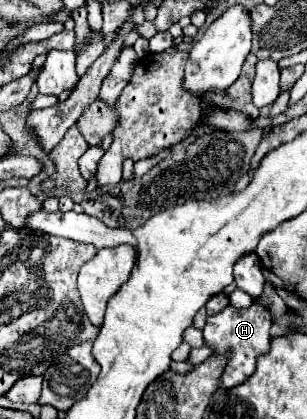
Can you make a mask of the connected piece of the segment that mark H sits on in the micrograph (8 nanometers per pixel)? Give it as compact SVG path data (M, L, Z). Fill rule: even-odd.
M256 303L248 309L236 309L230 305L224 311L220 311L218 315L212 315L206 319L206 325L202 329L204 343L214 351L232 353L232 359L228 361L228 365L222 373L224 389L232 389L232 387L244 383L256 369L256 357L270 351L270 325L272 325L272 317L270 317L268 309L264 309Z

